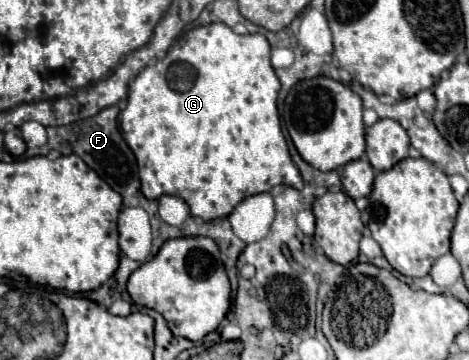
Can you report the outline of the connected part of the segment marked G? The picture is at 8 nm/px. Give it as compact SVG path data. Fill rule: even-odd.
M222 22L216 24L208 24L208 26L198 26L192 28L188 32L184 32L176 44L168 50L168 54L158 60L156 64L146 66L132 82L130 82L130 92L128 92L128 106L120 112L120 132L124 136L124 140L128 140L128 146L132 148L132 152L136 154L138 160L138 174L140 174L140 182L142 182L142 192L146 198L160 198L162 194L174 194L180 196L182 200L188 202L192 216L202 218L202 220L214 220L214 218L226 218L238 202L242 202L248 196L260 194L260 192L270 192L274 186L286 184L286 186L294 186L294 188L302 188L302 176L298 172L298 168L294 166L290 152L288 152L288 144L286 138L282 134L280 128L280 118L278 118L278 108L276 108L276 98L280 92L280 80L270 64L270 44L266 40L264 34L246 34L240 36L236 32L232 32L232 28L228 28Z

